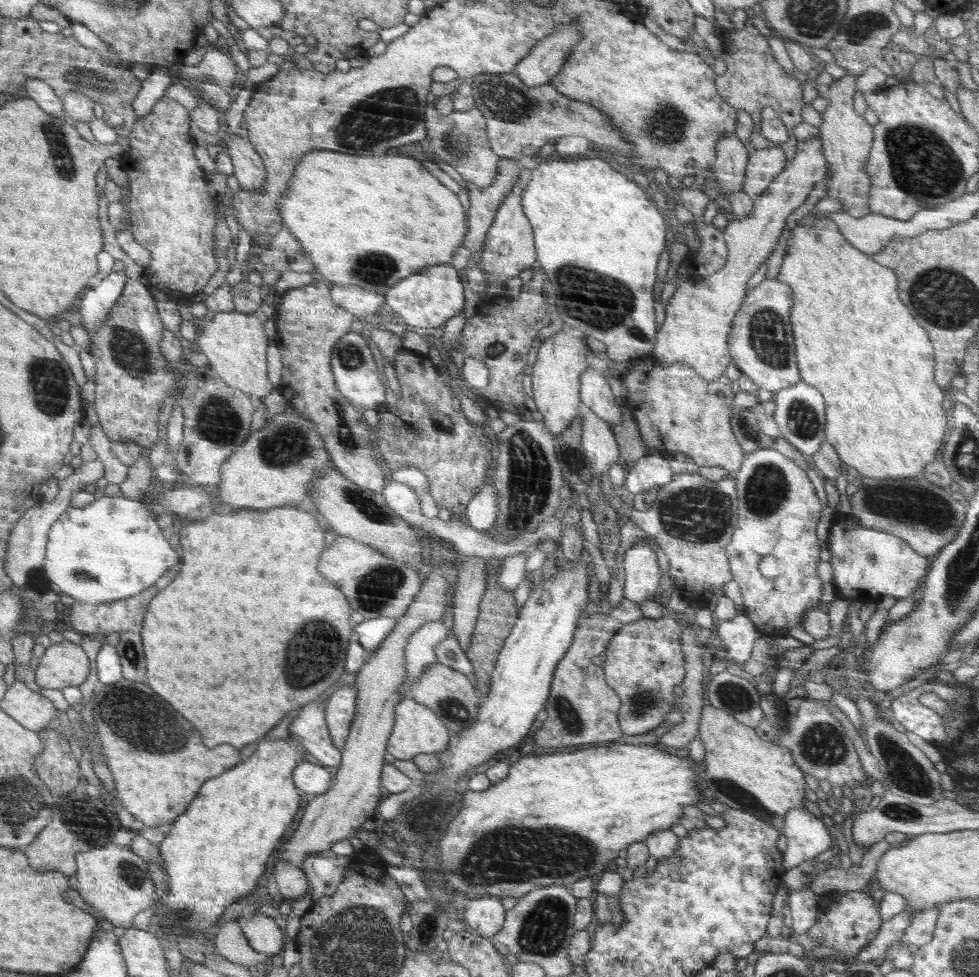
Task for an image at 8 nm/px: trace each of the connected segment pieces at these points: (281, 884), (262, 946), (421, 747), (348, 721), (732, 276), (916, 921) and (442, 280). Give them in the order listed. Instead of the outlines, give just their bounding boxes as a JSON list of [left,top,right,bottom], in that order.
[[271,861,310,903],[237,910,284,957],[388,698,450,760],[325,684,360,751],[650,132,828,382],[901,906,940,949],[384,263,464,332]]

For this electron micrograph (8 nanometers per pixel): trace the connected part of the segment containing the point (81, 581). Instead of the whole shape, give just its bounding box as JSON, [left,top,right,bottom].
[46,494,180,604]

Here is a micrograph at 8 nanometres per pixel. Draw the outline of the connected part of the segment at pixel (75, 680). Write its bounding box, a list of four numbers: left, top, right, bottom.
[36,641,92,691]

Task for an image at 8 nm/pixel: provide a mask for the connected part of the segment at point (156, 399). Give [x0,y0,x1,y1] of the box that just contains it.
[91,279,185,448]

